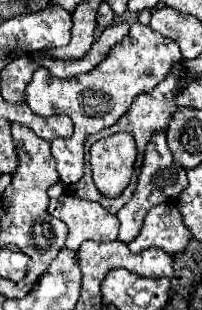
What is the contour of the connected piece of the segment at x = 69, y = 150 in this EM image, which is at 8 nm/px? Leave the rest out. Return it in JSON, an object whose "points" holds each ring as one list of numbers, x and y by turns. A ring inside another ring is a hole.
{"points":[[135,23,129,29,127,39,111,47,105,59,91,71,81,73,73,79,53,77,45,67,37,67,33,79,27,85,25,101,37,115,55,115,65,113,75,123,75,133,69,139,53,139,51,151,57,161,57,171,63,183,73,185,83,177,83,143,89,135,99,133,105,127,111,127,131,105,133,97,153,91,153,87,171,73,171,69,181,63,179,47,151,31,151,27]]}

